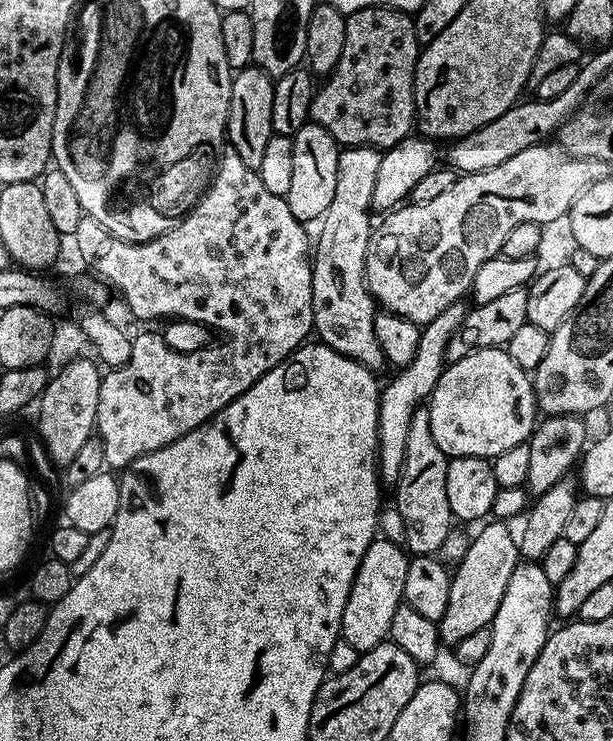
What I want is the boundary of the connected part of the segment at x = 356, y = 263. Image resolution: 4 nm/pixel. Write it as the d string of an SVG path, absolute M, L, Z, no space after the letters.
M361 144L341 147L334 202L330 202L319 221L320 237L317 240L315 237L314 255L311 257L312 326L319 343L373 370L380 370L386 364L382 346L378 346L378 334L374 334L378 305L368 291L368 279L364 277L366 250L370 246L374 227L374 182L378 179L381 155L381 149L367 148Z

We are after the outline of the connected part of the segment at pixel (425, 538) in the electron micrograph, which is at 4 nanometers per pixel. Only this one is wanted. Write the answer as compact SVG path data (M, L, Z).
M427 407L414 410L410 430L406 433L406 454L400 476L395 482L396 512L404 523L402 544L412 556L430 556L439 553L446 534L454 527L450 502L446 499L446 470L450 457L434 442L430 431L430 414Z

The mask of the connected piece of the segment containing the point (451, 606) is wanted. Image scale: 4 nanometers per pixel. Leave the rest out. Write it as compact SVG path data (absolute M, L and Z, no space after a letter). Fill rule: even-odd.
M504 522L491 523L485 523L485 528L472 536L466 558L462 558L452 572L450 602L446 602L446 614L442 614L438 622L440 639L445 645L454 646L462 642L462 638L474 634L474 630L491 625L494 614L498 614L498 602L502 602L502 594L506 594L506 582L510 582L510 574L514 574L516 565L521 563L518 540L514 532L512 536L507 528L509 525Z

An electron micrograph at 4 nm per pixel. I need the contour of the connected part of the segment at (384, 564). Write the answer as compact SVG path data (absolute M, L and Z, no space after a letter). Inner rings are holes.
M383 538L373 540L366 554L361 556L362 566L358 566L354 586L350 586L350 598L346 598L346 610L342 610L341 637L361 653L388 640L394 610L404 603L406 568L410 556L397 541L396 544Z

